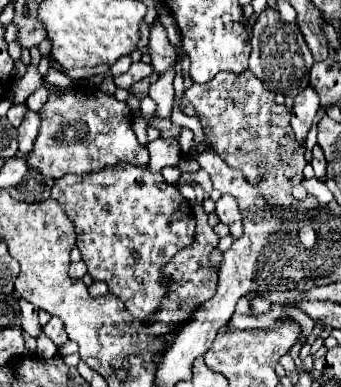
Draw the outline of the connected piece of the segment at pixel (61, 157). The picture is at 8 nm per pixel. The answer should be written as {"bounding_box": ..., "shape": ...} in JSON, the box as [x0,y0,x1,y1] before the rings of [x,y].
{"bounding_box":[24,90,148,180],"shape":[[[70,90],[66,94],[50,92],[48,102],[40,110],[42,126],[30,154],[24,156],[30,168],[58,180],[66,174],[88,176],[114,164],[148,164],[148,150],[138,144],[132,130],[132,112],[128,104],[100,90]]]}

